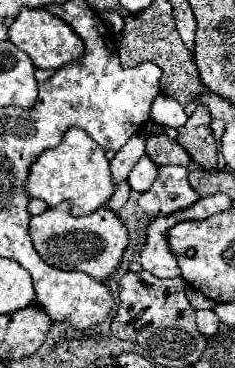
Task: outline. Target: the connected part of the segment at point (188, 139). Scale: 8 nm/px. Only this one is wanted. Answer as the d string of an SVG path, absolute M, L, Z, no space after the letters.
M199 104L185 126L177 128L177 132L177 142L181 142L195 162L205 170L213 170L217 166L217 144L211 130L211 114L205 104Z

